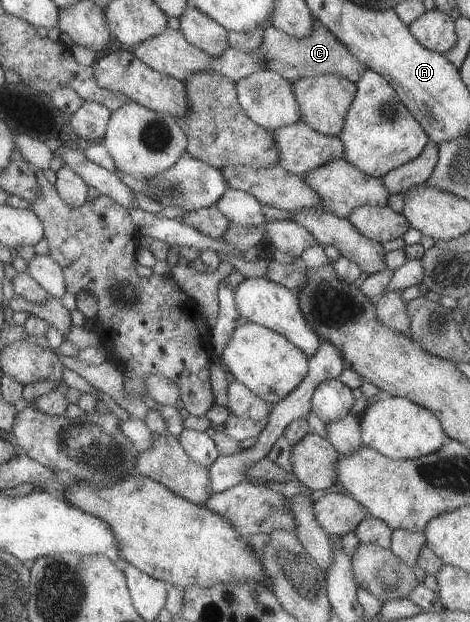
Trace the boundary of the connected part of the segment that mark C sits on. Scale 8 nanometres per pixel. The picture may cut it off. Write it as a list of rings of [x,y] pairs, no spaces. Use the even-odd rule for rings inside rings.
[[[312,20],[310,33],[298,39],[286,35],[271,23],[266,23],[259,46],[250,54],[263,54],[264,69],[277,73],[290,84],[299,77],[314,77],[318,74],[332,74],[355,83],[365,69],[332,33],[316,20]]]

